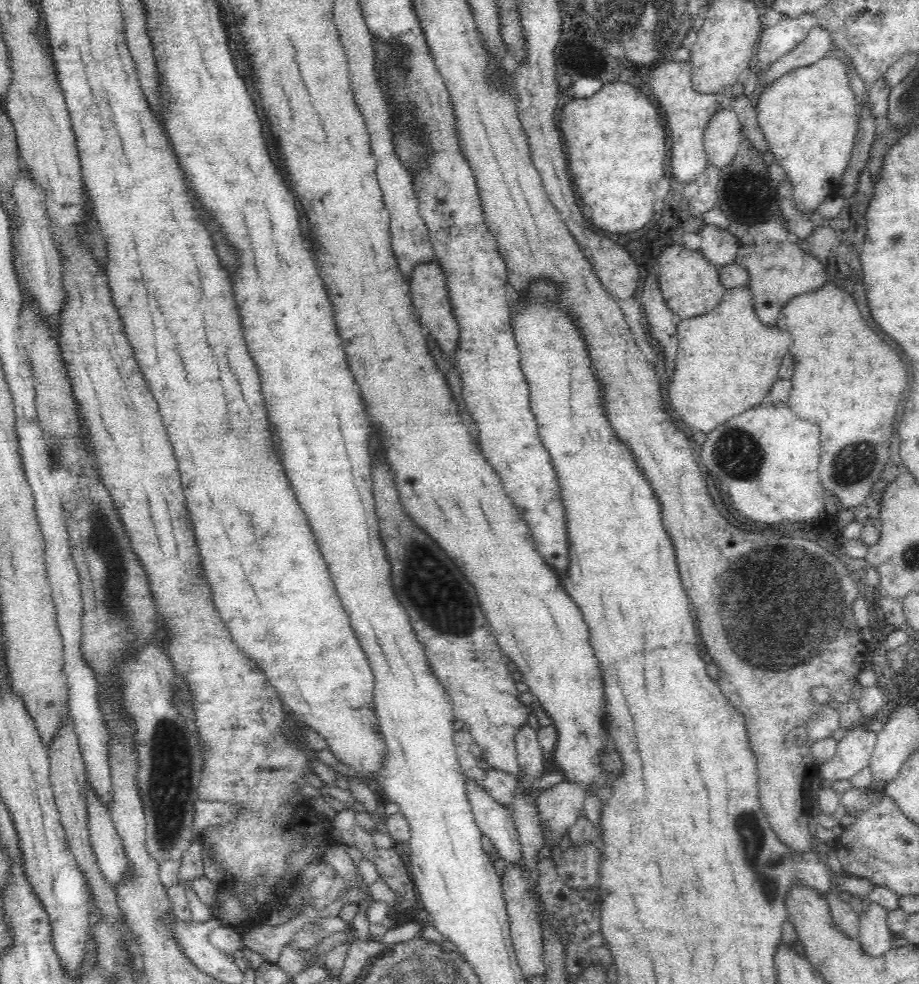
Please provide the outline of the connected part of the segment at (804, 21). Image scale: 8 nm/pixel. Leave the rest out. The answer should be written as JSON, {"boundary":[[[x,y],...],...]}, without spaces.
{"boundary":[[[802,13],[794,18],[781,15],[775,25],[762,27],[757,43],[757,67],[770,68],[770,64],[790,54],[800,42],[807,38],[815,25],[817,21],[813,13]]]}

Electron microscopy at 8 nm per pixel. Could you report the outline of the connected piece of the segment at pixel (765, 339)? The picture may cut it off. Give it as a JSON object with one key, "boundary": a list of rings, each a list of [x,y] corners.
{"boundary":[[[748,285],[737,286],[731,289],[725,289],[725,293],[723,294],[722,300],[716,305],[716,308],[713,308],[710,313],[702,314],[702,316],[694,317],[694,318],[686,318],[682,319],[681,322],[677,325],[677,353],[675,356],[675,364],[674,369],[672,370],[670,384],[668,384],[668,397],[665,406],[667,410],[676,411],[678,415],[680,415],[680,419],[677,421],[680,423],[681,427],[686,424],[685,430],[691,430],[693,428],[698,428],[698,430],[702,430],[702,432],[710,432],[712,428],[716,428],[718,424],[722,424],[722,422],[726,422],[728,418],[732,418],[732,416],[736,416],[745,410],[753,409],[757,404],[760,404],[766,401],[766,396],[769,393],[769,390],[772,388],[774,382],[779,379],[779,370],[780,364],[782,362],[782,358],[786,356],[786,353],[789,352],[790,346],[792,346],[792,342],[794,339],[790,336],[788,331],[784,331],[778,327],[776,324],[766,326],[758,316],[756,315],[756,309],[754,309],[754,301],[752,301],[752,293],[750,293],[750,287]]]}

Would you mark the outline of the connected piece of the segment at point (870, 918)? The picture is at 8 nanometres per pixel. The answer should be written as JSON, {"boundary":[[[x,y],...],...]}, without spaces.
{"boundary":[[[865,900],[864,915],[859,917],[859,936],[860,946],[864,953],[879,957],[892,946],[892,934],[888,928],[888,910],[882,905]]]}

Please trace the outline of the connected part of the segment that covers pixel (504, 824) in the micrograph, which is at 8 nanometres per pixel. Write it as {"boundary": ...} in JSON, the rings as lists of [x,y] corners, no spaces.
{"boundary":[[[463,772],[462,777],[464,777],[465,780],[467,789],[466,797],[468,797],[468,801],[470,801],[475,823],[479,826],[482,834],[490,838],[494,848],[497,850],[498,854],[500,854],[501,858],[504,859],[504,862],[518,863],[518,865],[521,865],[521,860],[519,860],[521,857],[521,848],[511,810],[494,801],[483,787],[478,787],[478,785],[467,780]]]}

